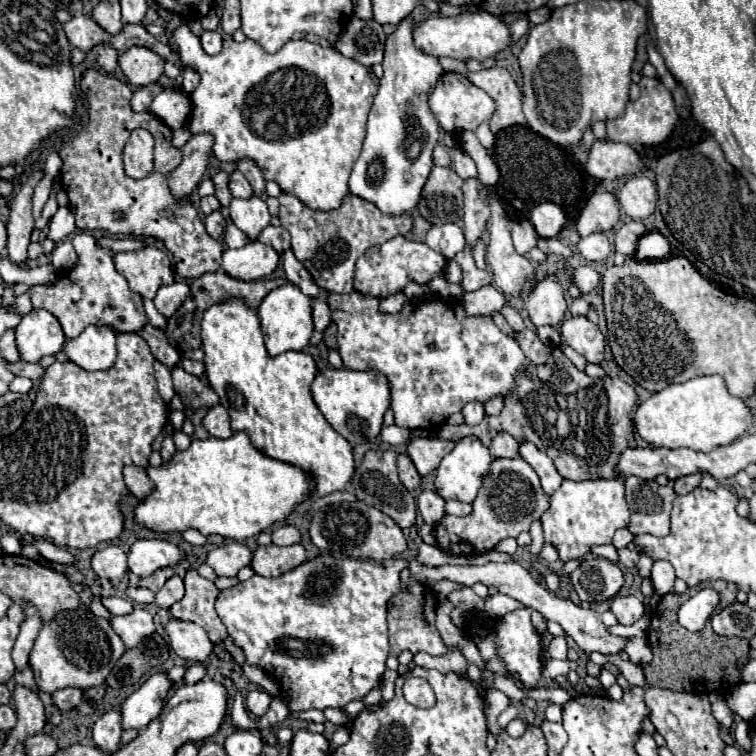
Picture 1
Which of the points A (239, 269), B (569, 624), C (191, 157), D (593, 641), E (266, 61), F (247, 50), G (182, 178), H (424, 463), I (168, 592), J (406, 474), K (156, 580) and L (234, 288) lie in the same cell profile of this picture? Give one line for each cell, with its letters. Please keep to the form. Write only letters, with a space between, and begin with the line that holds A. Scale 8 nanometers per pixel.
A
B D
C G
E F
H
I
J
K
L

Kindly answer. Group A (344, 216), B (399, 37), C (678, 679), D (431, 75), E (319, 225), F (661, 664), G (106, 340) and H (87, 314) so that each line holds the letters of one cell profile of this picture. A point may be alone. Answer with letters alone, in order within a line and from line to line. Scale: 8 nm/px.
A E
B D
C F
G
H

